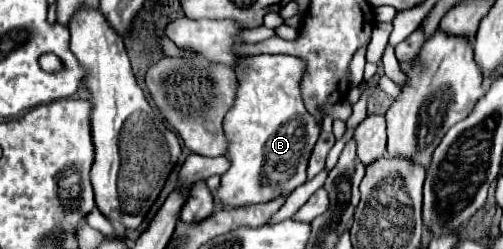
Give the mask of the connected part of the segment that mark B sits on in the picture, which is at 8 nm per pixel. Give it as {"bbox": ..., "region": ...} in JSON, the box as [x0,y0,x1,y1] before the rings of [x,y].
{"bbox":[217,55,321,207],"region":[[[253,55],[253,69],[239,79],[237,101],[233,109],[225,115],[225,135],[229,137],[229,159],[231,167],[221,177],[217,197],[223,205],[241,207],[261,201],[271,201],[273,197],[291,193],[305,183],[307,161],[313,145],[317,143],[321,127],[307,113],[301,97],[301,81],[305,77],[307,63],[291,55]]]}

